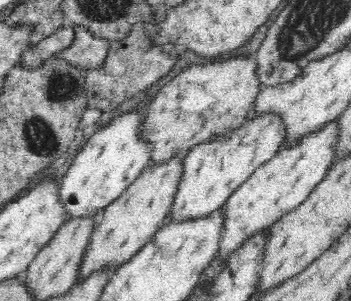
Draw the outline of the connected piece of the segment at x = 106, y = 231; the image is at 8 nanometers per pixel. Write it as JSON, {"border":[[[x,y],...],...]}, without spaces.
{"border":[[[174,155],[161,163],[149,165],[132,181],[132,184],[128,185],[128,188],[124,189],[119,197],[116,197],[116,200],[103,208],[102,214],[96,219],[97,226],[92,232],[87,252],[84,252],[84,259],[80,262],[77,282],[85,279],[90,273],[99,271],[102,267],[112,267],[112,272],[114,272],[116,268],[138,252],[160,227],[164,226],[168,221],[174,196],[178,192],[178,184],[184,175],[184,157]]]}

